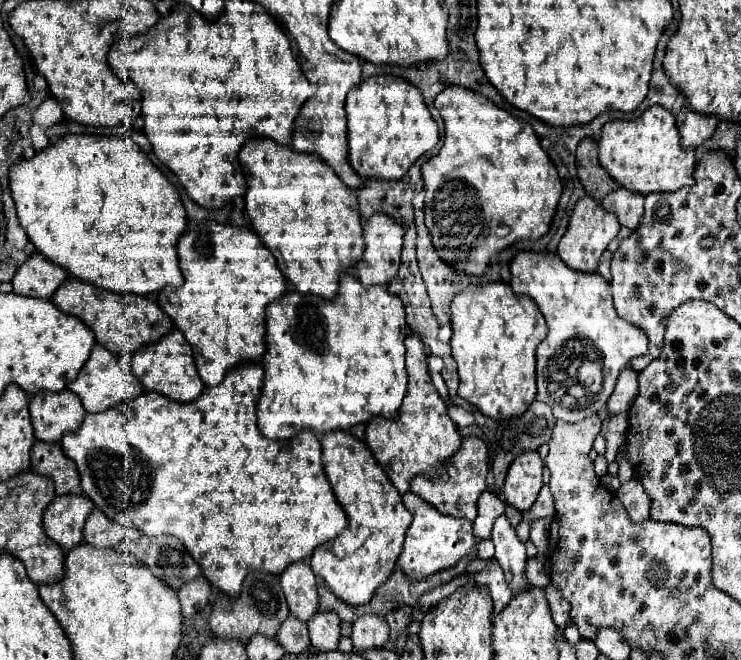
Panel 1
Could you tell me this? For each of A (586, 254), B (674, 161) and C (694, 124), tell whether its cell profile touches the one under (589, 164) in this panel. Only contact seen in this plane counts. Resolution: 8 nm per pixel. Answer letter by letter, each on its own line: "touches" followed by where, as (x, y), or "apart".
A: touches (593, 198)
B: touches (603, 167)
C: apart

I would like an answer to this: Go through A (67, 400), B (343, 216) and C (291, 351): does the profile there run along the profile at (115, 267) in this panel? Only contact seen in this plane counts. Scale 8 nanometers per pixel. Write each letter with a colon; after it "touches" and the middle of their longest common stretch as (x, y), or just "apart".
A: apart
B: apart
C: apart

